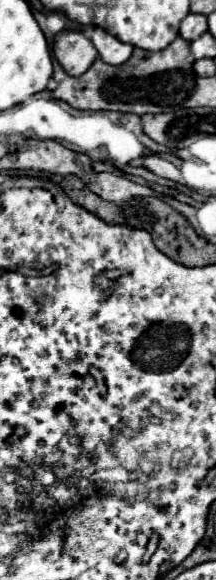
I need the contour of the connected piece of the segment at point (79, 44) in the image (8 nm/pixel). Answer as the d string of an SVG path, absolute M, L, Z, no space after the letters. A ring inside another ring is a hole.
M61 31L55 35L53 53L61 67L73 75L83 75L91 63L97 59L97 49L91 43L89 37L85 37L81 31Z

